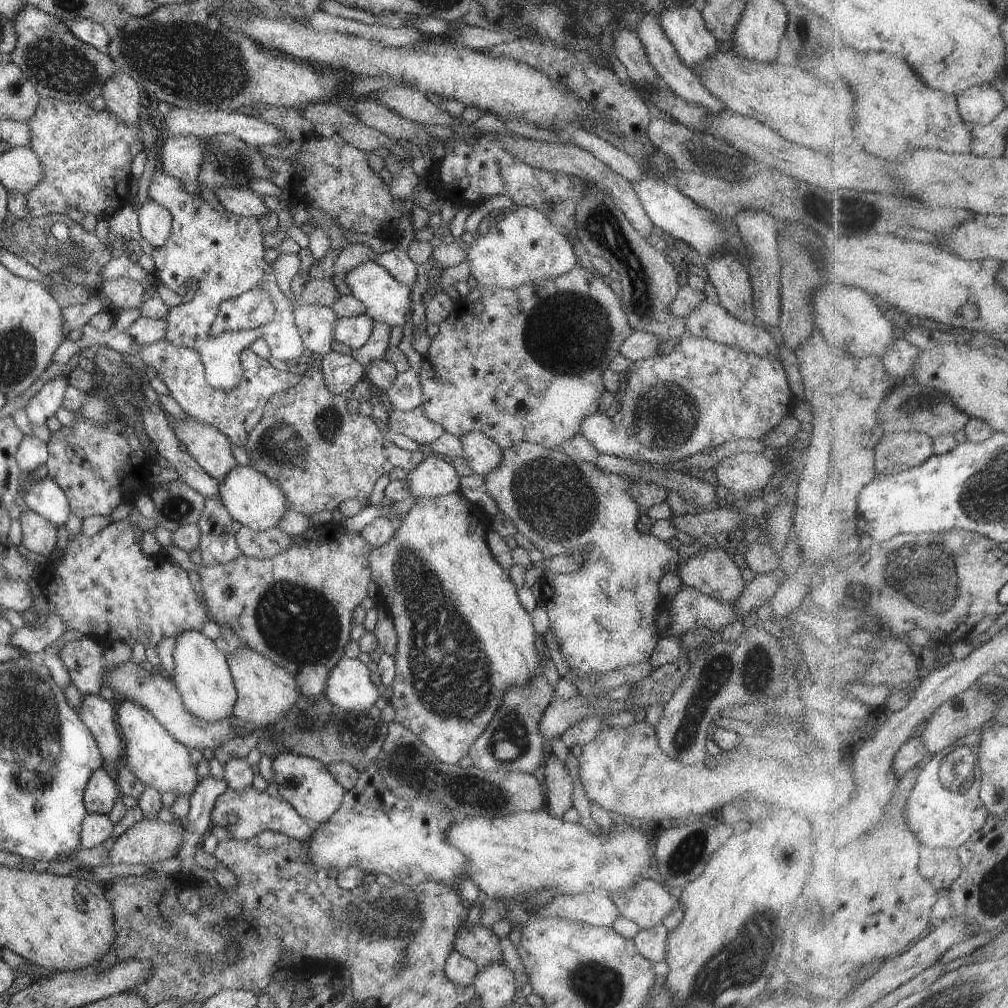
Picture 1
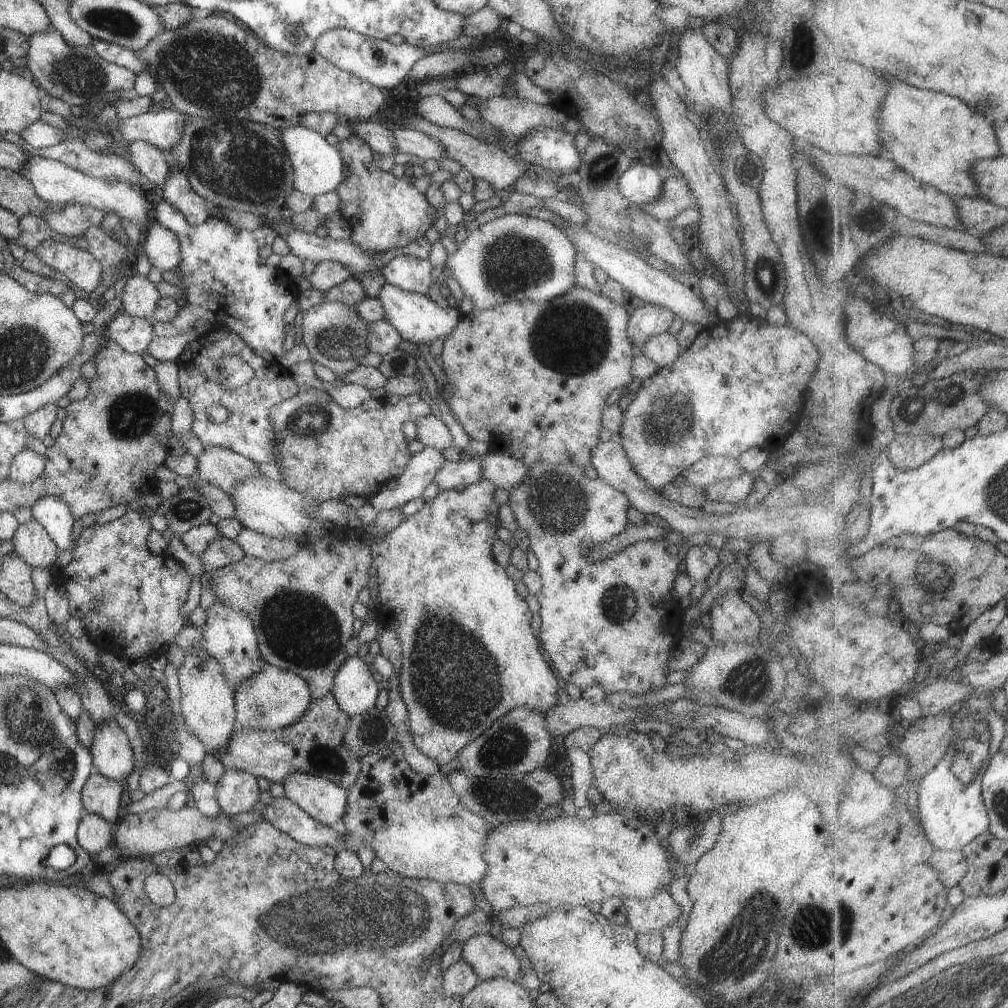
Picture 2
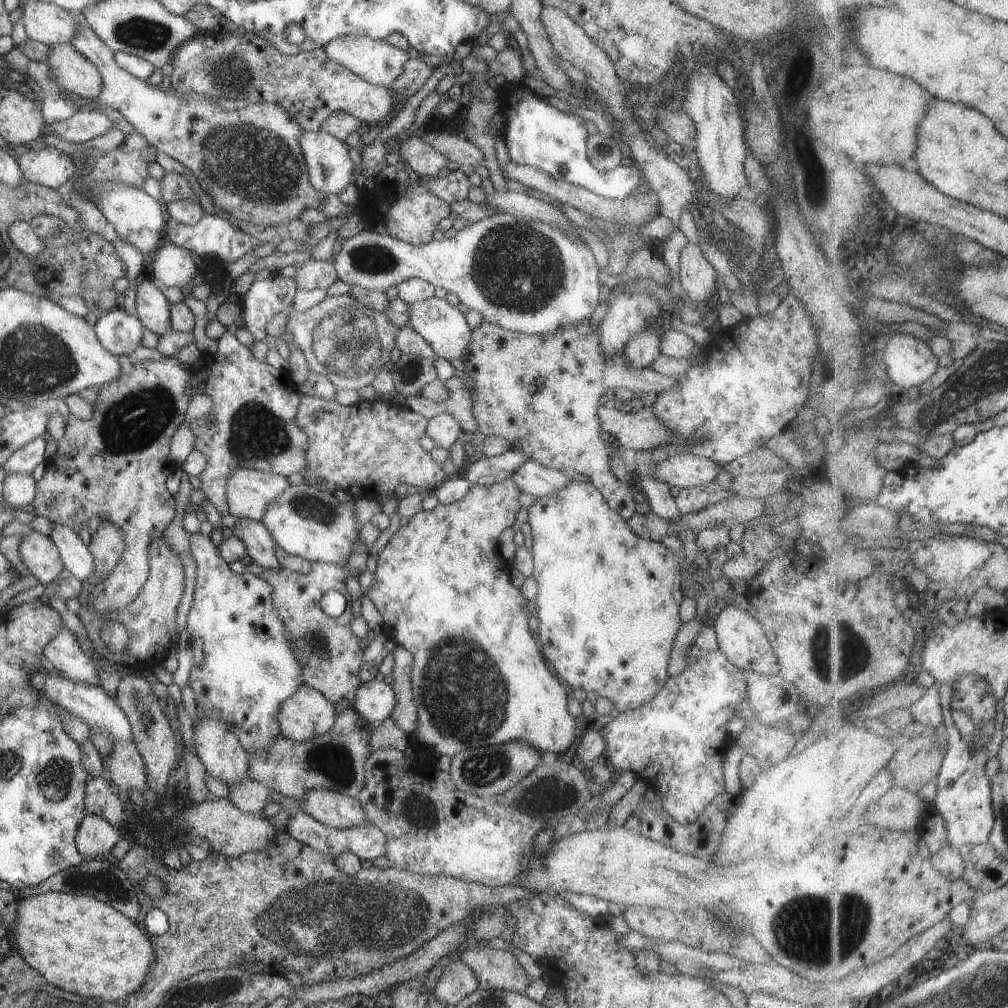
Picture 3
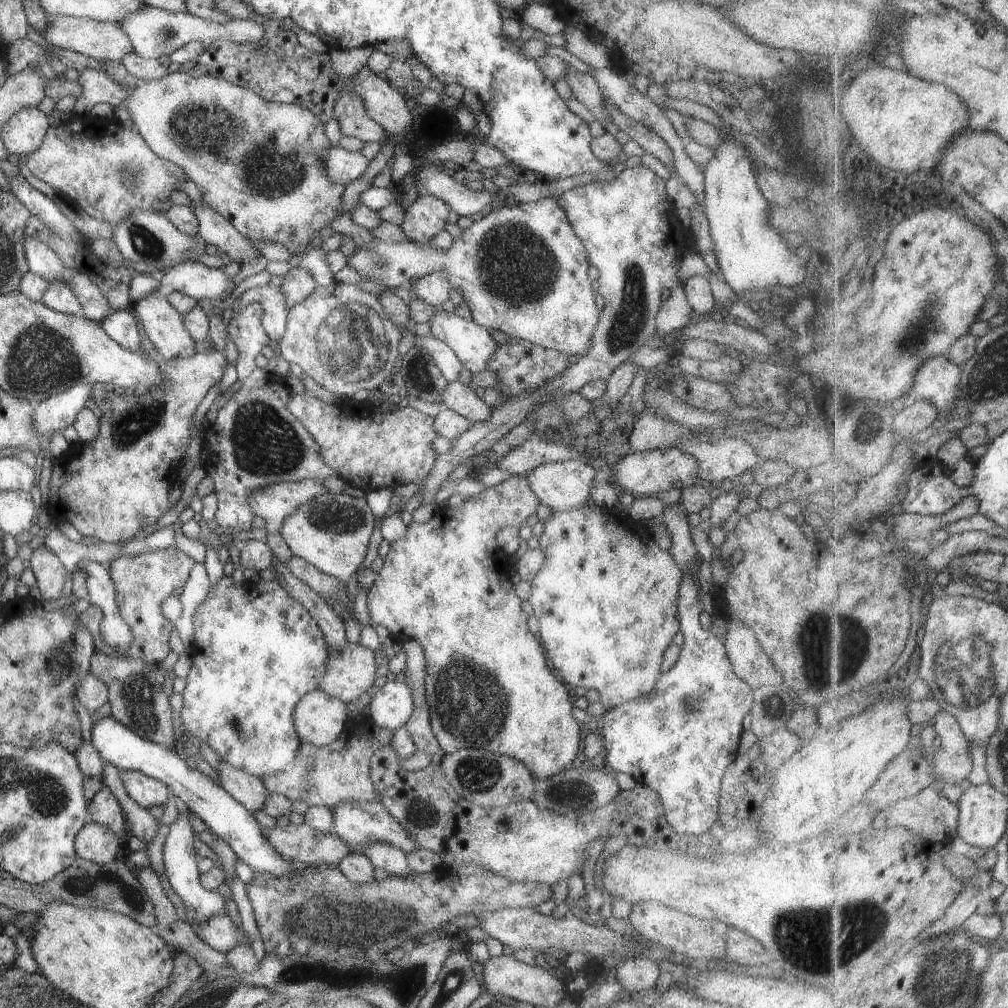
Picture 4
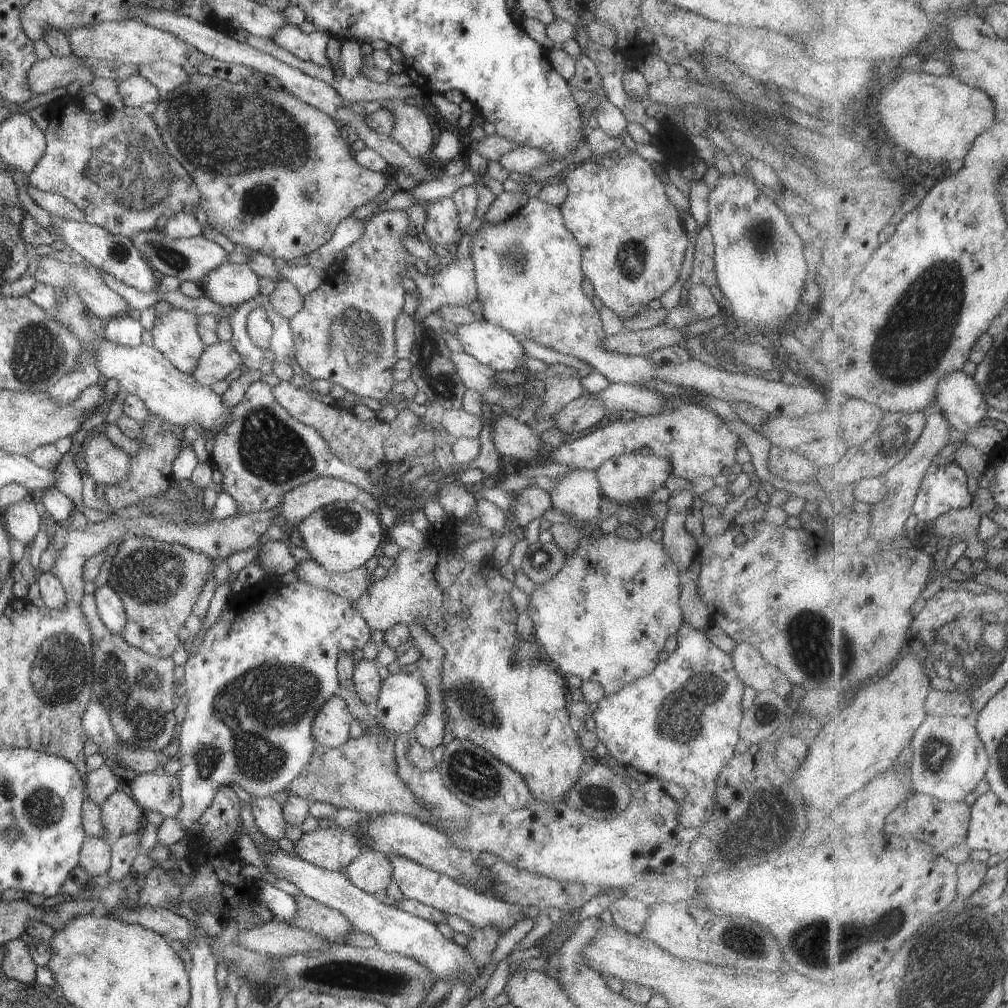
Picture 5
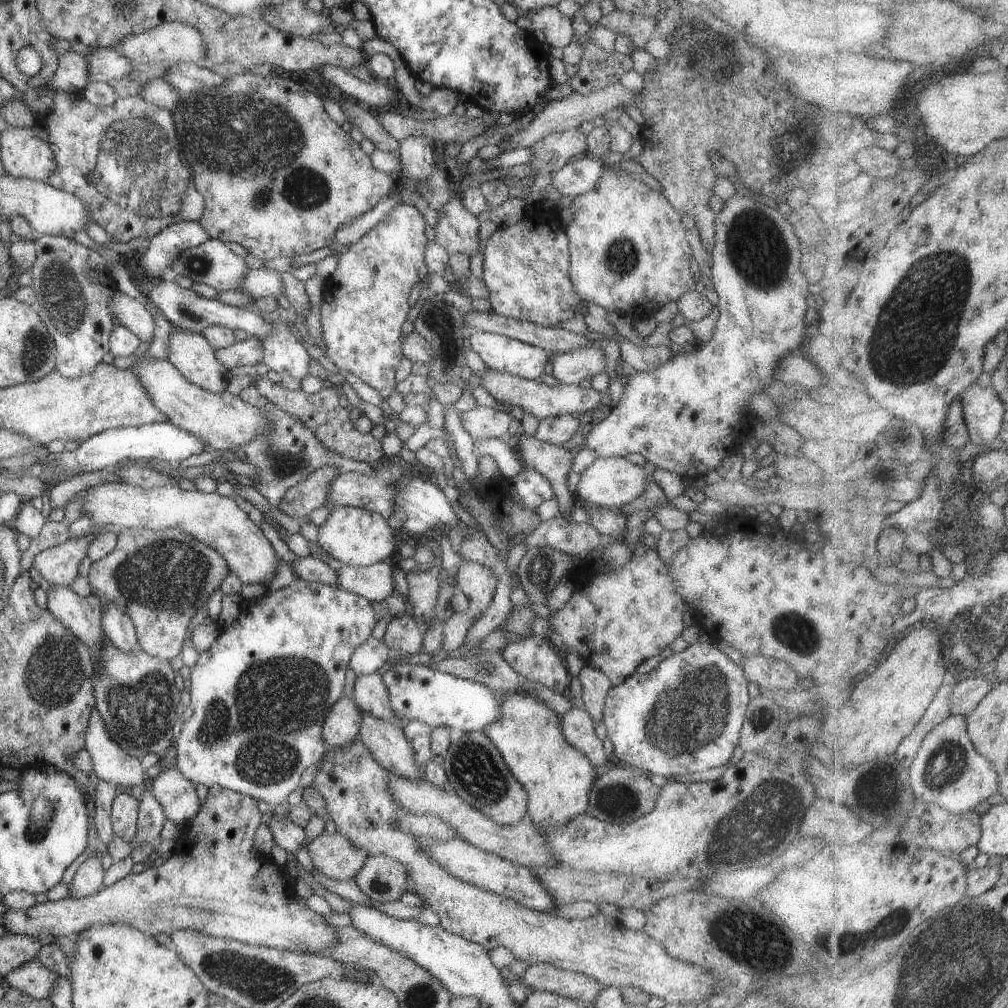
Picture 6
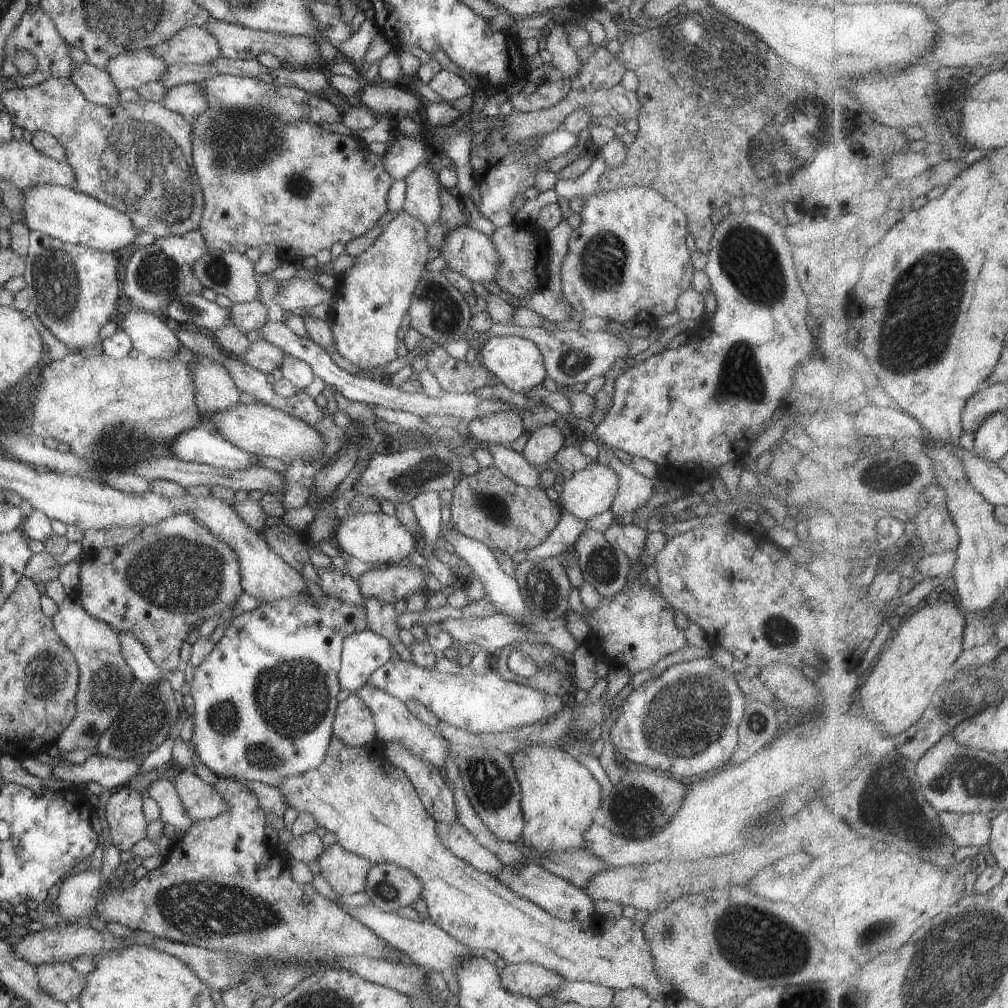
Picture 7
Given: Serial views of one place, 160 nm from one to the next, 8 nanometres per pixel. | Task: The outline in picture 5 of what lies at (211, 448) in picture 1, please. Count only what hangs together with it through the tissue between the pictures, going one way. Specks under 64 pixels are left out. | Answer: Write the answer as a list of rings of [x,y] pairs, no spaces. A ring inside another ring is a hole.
[[[315,477],[286,492],[278,502],[278,514],[296,525],[316,508],[335,501],[356,502],[378,514],[379,504],[373,496],[354,484],[333,477]]]

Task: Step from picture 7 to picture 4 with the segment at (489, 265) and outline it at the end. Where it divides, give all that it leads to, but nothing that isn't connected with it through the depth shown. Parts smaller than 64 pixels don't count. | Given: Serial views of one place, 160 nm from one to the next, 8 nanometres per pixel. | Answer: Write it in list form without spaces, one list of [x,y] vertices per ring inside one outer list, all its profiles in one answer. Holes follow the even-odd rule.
[[[419,193],[416,200],[404,211],[400,228],[406,238],[421,246],[443,230],[450,208],[431,195]]]

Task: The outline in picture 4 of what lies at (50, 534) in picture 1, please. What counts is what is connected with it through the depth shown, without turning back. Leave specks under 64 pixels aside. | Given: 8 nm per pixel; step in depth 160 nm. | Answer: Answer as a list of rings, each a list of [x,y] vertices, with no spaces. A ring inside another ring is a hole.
[[[39,546],[33,550],[30,564],[41,599],[50,601],[66,592],[69,576],[54,553]]]

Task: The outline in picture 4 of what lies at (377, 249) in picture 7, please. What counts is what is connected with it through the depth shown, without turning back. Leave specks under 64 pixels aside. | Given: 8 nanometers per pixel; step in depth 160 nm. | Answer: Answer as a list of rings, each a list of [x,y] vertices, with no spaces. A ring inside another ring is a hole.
[[[334,281],[329,287],[316,287],[307,298],[288,308],[283,336],[273,345],[278,358],[295,363],[321,388],[336,397],[349,396],[360,390],[377,390],[389,372],[398,373],[401,356],[397,346],[403,330],[393,326],[384,315],[376,290],[361,290],[355,284]]]

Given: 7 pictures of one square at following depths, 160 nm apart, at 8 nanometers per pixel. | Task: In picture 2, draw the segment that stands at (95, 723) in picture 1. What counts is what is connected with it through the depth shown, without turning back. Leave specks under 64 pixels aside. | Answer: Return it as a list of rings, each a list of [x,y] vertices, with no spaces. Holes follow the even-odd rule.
[[[113,717],[94,728],[90,754],[94,772],[115,782],[125,780],[133,770],[133,752],[127,736]]]

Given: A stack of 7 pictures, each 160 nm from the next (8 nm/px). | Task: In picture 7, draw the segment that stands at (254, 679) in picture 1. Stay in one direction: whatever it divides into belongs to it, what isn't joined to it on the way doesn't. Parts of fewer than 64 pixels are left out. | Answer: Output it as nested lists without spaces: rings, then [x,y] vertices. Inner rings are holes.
[[[349,694],[338,702],[332,720],[332,736],[350,747],[376,740],[370,710],[362,700]]]

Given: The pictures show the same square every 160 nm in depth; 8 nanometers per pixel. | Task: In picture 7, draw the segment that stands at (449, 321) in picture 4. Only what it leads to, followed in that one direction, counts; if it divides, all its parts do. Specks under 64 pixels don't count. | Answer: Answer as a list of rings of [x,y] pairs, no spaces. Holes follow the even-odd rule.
[[[493,335],[484,337],[479,346],[478,361],[490,374],[494,374],[505,387],[513,392],[525,394],[533,386],[538,385],[546,377],[542,356],[533,341],[518,335]]]

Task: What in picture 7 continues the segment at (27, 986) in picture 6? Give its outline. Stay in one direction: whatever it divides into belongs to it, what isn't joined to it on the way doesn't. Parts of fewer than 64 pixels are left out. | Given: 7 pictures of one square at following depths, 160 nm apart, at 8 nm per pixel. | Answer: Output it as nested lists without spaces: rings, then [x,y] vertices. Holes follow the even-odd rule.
[[[46,962],[35,967],[38,985],[40,988],[47,993],[53,1000],[59,1001],[60,1003],[67,1003],[71,999],[78,1001],[82,986],[84,985],[85,977],[83,974],[75,972],[69,966],[69,963],[52,963]]]

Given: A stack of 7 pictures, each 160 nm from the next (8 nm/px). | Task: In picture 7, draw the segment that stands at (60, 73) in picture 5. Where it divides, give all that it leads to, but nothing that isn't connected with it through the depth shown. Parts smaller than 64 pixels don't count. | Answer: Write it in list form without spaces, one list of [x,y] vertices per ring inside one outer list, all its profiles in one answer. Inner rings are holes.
[[[144,48],[129,52],[125,50],[113,55],[103,69],[109,74],[116,90],[120,91],[157,81],[166,66],[160,57]]]

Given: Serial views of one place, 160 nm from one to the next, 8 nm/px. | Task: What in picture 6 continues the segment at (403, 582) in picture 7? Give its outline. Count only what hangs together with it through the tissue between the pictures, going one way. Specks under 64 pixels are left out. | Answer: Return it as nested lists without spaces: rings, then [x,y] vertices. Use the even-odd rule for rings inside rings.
[[[385,562],[370,565],[342,565],[336,570],[336,586],[365,600],[380,601],[394,590],[392,568]]]

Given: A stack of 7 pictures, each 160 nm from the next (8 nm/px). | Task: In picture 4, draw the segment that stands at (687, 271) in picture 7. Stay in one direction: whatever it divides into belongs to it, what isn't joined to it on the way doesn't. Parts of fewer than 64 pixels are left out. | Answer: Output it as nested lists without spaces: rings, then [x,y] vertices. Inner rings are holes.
[[[639,164],[619,172],[611,182],[589,182],[563,192],[556,199],[567,222],[581,240],[589,265],[597,267],[598,293],[605,305],[598,312],[598,322],[590,339],[590,349],[575,362],[531,392],[509,396],[501,405],[491,409],[485,422],[473,423],[471,428],[451,440],[451,448],[437,455],[427,477],[419,485],[421,500],[432,503],[441,480],[461,462],[491,448],[509,430],[520,424],[531,412],[557,395],[577,393],[589,380],[606,380],[612,371],[631,353],[647,344],[656,330],[655,316],[663,297],[673,286],[681,284],[675,274],[675,262],[688,248],[686,229],[674,215],[667,197],[665,181],[652,170]]]

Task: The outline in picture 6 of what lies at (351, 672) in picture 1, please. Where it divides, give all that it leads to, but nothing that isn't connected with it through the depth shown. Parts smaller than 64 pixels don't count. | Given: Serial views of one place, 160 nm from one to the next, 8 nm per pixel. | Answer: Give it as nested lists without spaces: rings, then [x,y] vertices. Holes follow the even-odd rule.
[[[425,665],[392,666],[381,678],[388,692],[390,709],[401,727],[409,721],[419,721],[430,727],[458,728],[463,733],[481,731],[483,726],[496,721],[500,715],[499,691]]]

